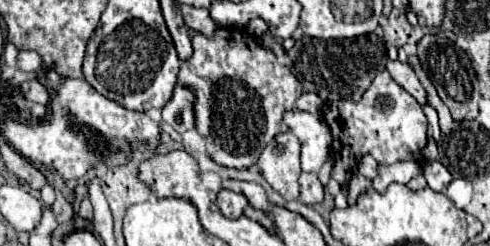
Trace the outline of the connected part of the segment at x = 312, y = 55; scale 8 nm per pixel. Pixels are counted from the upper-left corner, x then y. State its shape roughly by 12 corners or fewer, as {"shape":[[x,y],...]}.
{"shape":[[303,36],[287,54],[303,92],[359,100],[385,42]]}

